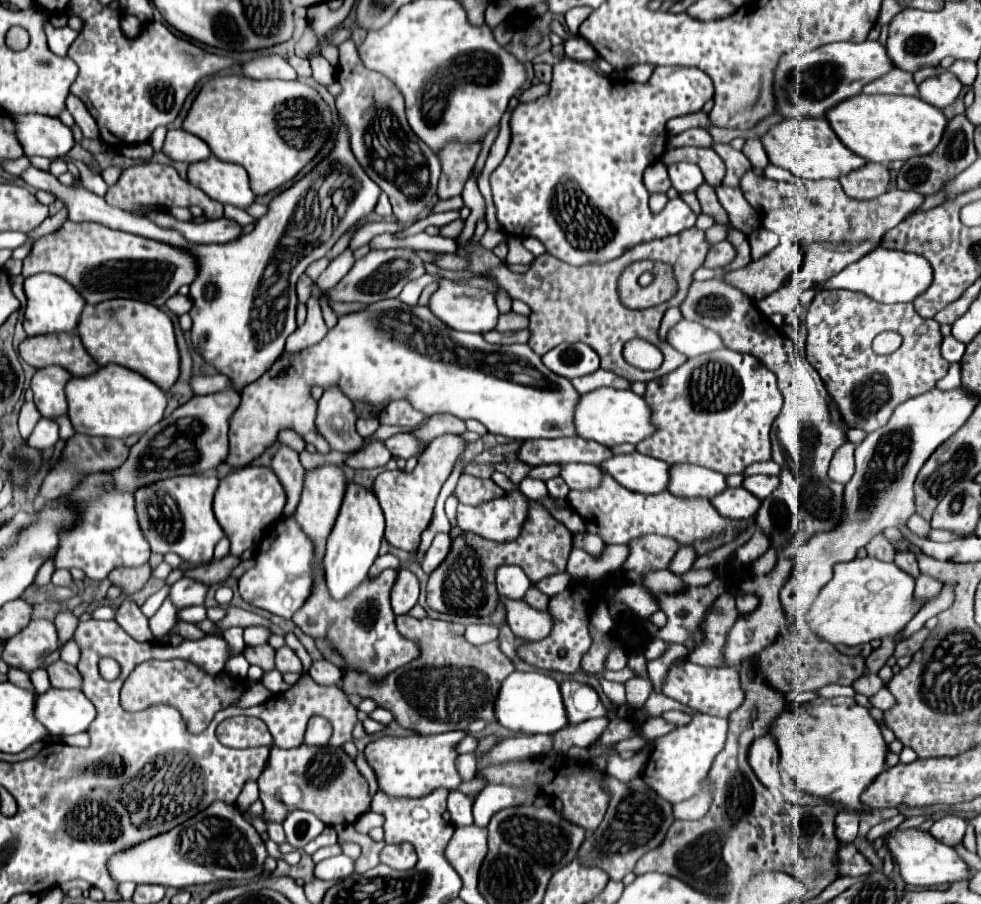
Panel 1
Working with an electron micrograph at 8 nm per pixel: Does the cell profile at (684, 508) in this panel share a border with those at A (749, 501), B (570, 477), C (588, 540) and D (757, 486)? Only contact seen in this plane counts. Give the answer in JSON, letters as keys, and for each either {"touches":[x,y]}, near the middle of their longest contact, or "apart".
{"A":{"touches":[725,516]},"B":{"touches":[590,489]},"C":{"touches":[597,534]},"D":"apart"}

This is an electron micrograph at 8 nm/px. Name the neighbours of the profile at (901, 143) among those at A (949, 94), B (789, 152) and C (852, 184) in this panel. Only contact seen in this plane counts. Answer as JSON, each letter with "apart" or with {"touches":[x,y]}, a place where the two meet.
{"A":{"touches":[928,103]},"B":{"touches":[842,142]},"C":{"touches":[877,162]}}

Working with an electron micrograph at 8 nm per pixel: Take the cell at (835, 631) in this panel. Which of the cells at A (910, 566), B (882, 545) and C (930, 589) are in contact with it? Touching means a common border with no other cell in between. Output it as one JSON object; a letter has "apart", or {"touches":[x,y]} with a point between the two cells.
{"A":{"touches":[904,570]},"B":{"touches":[880,559]},"C":{"touches":[913,594]}}

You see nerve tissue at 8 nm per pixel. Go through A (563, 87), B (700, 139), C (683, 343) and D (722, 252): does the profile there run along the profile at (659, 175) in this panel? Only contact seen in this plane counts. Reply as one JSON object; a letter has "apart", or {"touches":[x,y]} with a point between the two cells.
{"A":{"touches":[643,175]},"B":"apart","C":"apart","D":"apart"}

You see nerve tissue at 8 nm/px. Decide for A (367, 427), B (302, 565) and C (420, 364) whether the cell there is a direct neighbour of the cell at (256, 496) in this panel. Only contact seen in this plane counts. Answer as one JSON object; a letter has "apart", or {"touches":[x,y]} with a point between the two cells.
{"A":"apart","B":{"touches":[265,531]},"C":{"touches":[242,467]}}

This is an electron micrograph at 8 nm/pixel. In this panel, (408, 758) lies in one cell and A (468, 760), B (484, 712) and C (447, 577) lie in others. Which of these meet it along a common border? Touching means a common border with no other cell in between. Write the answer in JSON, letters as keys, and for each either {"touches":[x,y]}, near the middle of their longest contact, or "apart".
{"A":{"touches":[456,768]},"B":{"touches":[441,733]},"C":"apart"}

